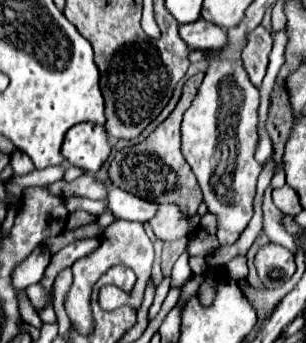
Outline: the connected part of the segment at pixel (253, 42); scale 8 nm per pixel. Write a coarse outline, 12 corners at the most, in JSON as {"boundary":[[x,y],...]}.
{"boundary":[[257,26],[241,50],[243,68],[253,86],[261,86],[271,32]]}

